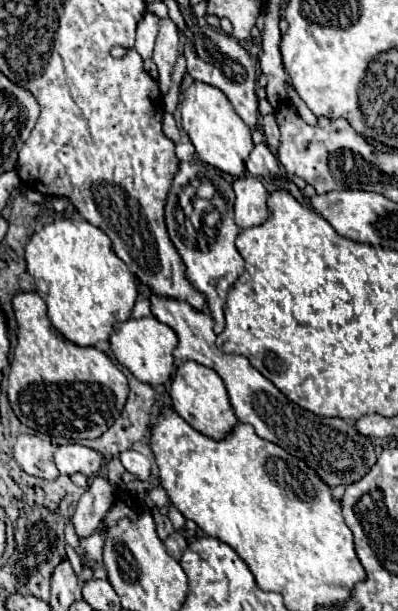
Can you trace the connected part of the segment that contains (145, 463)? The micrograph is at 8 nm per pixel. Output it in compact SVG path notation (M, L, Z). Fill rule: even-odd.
M125 450L121 454L121 460L123 460L125 470L129 470L131 474L135 474L139 480L149 480L153 464L149 462L149 458L145 454L135 452L135 450Z

